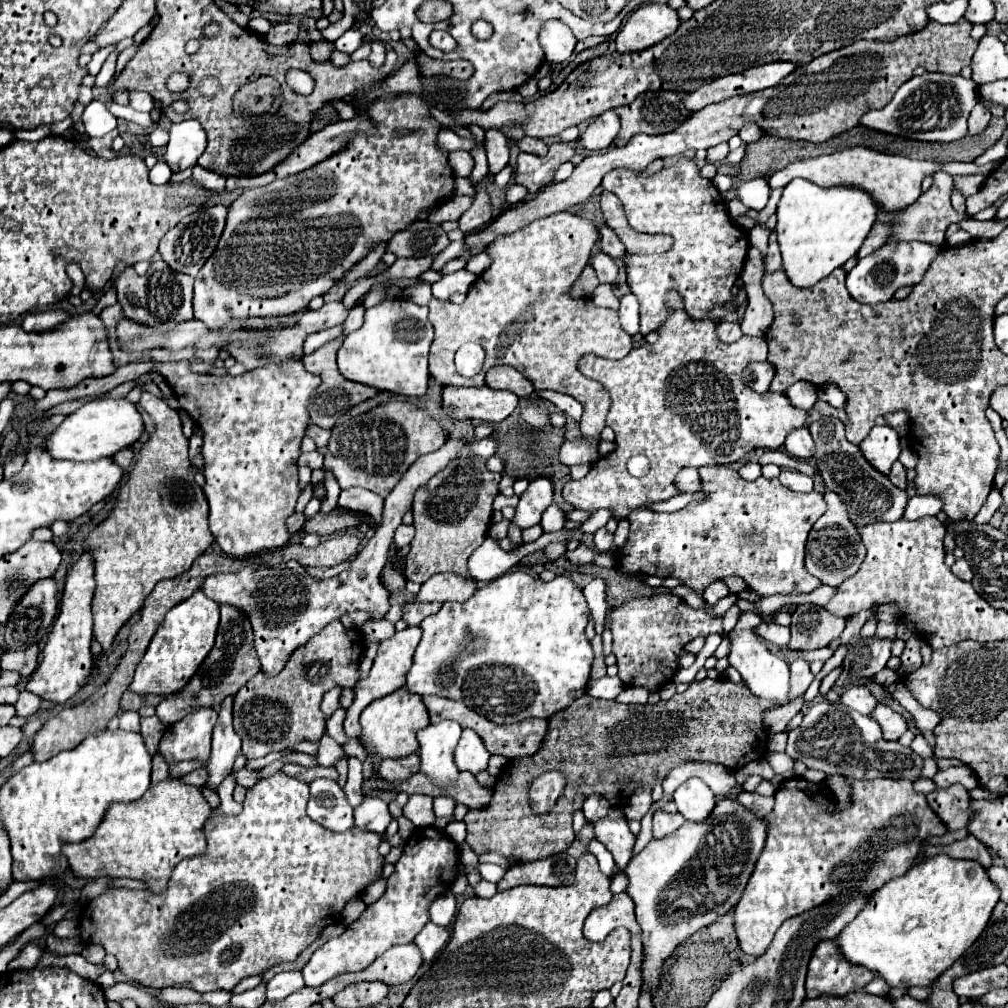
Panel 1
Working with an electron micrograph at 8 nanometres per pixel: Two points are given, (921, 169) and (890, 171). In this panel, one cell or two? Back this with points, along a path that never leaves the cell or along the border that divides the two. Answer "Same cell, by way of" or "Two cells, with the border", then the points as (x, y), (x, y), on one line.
Same cell, by way of (905, 171)

